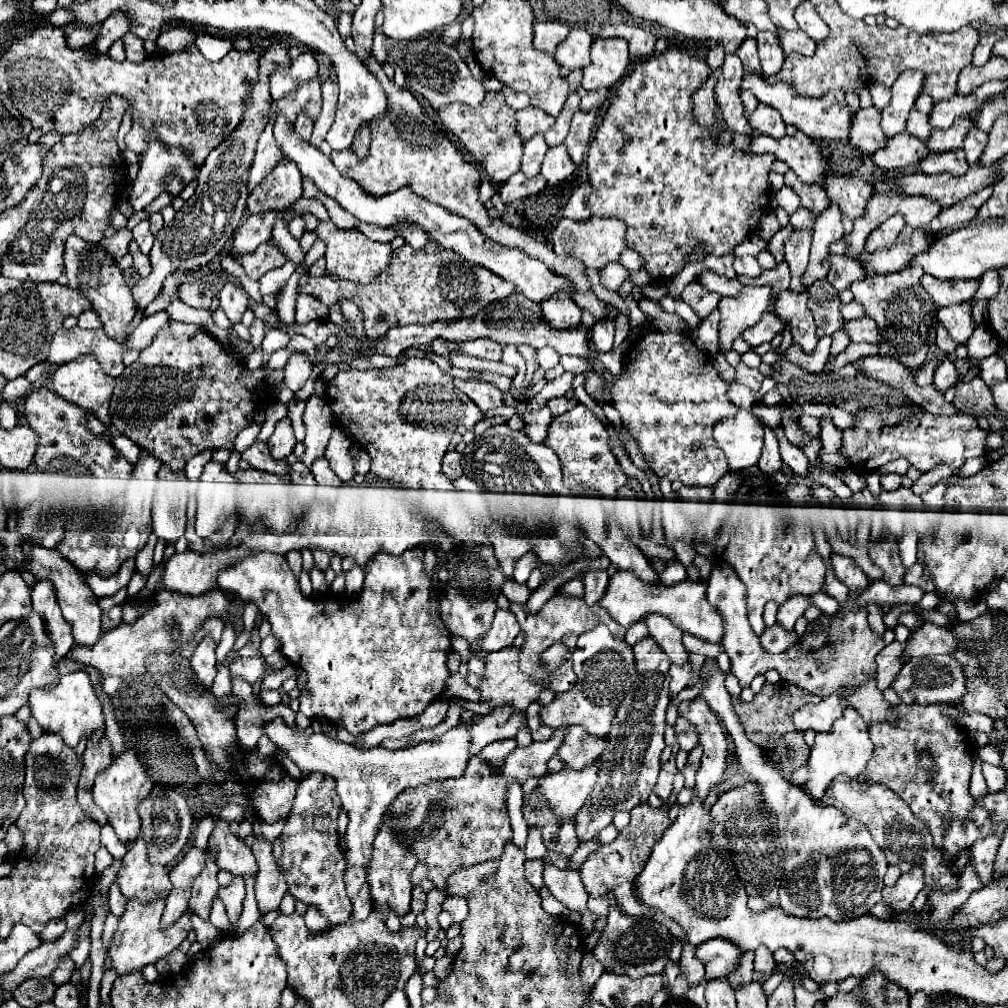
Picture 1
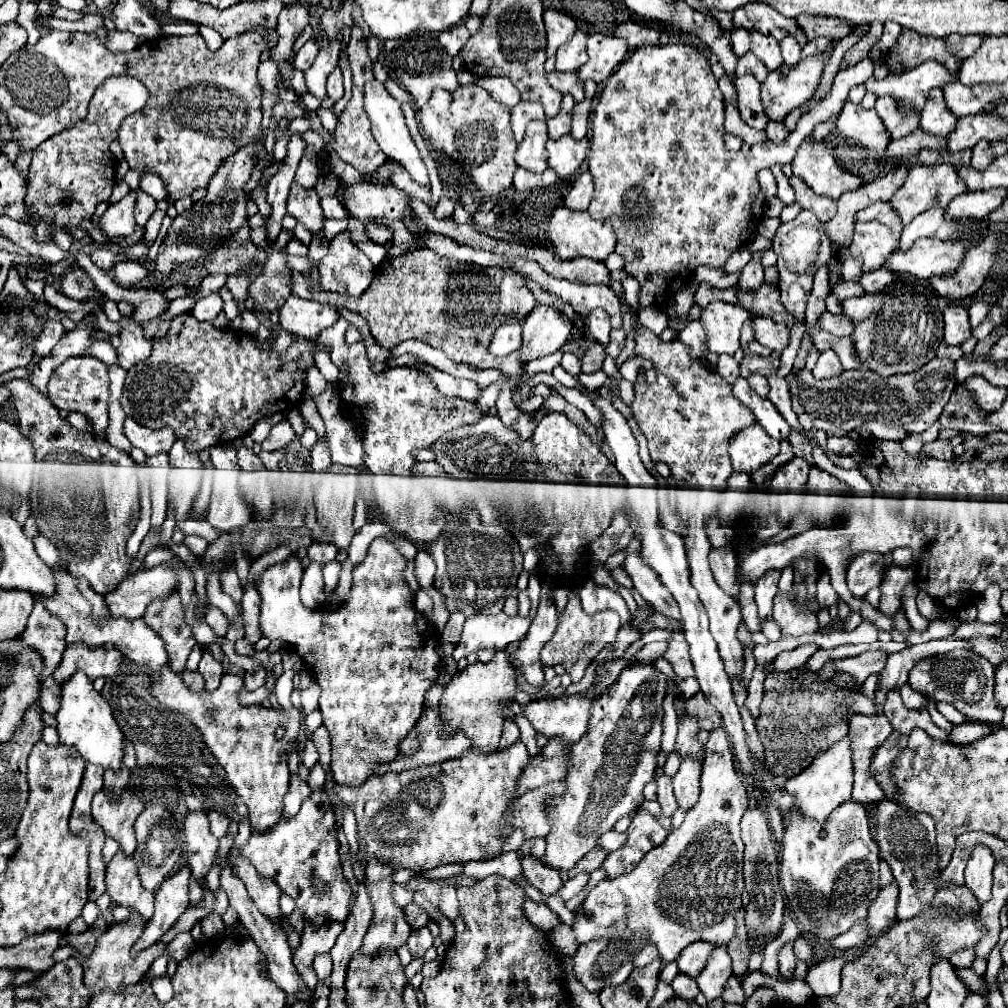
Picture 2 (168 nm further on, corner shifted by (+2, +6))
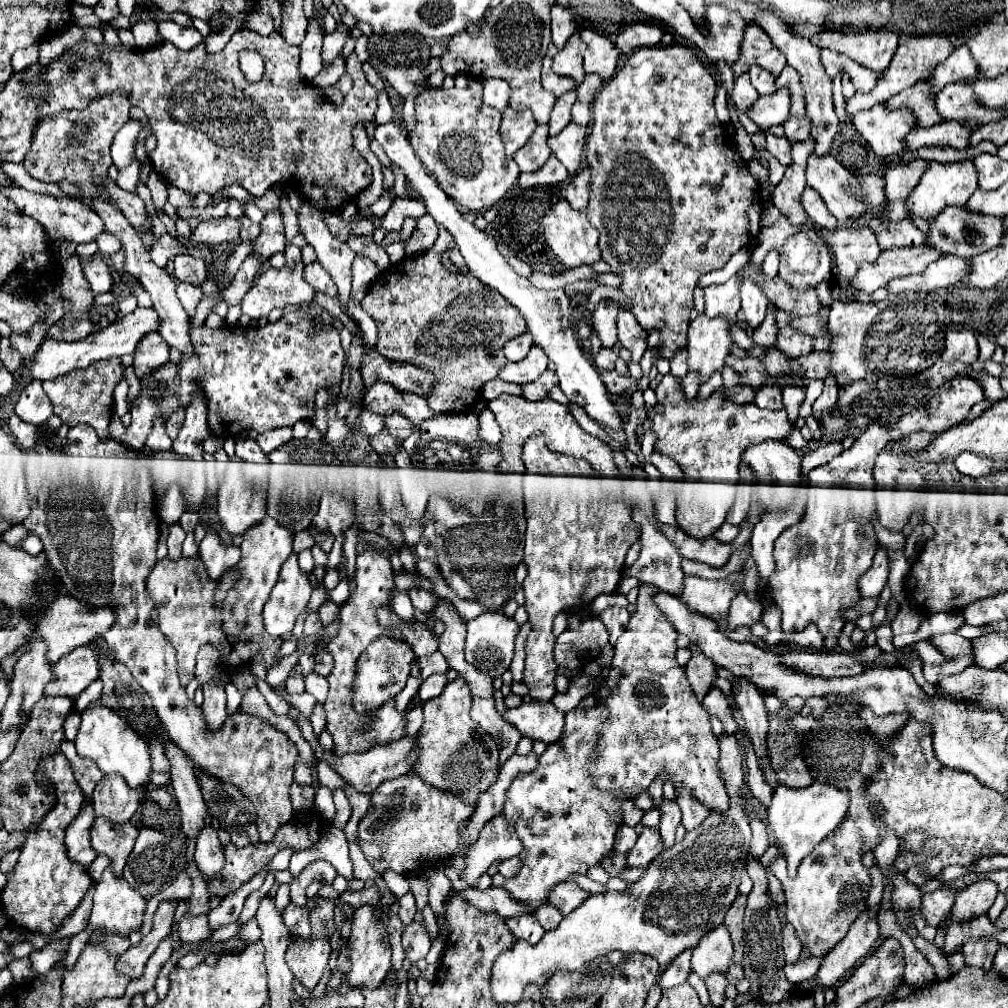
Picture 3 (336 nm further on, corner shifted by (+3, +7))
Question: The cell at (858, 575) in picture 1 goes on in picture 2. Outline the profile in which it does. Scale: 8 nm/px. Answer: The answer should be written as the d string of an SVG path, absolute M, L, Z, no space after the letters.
M859 553L853 557L847 569L847 585L855 597L865 597L869 589L879 587L883 581L883 555L881 553Z

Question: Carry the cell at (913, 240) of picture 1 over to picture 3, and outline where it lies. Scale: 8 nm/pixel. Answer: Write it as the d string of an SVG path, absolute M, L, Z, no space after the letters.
M946 206L938 216L934 216L930 220L926 240L930 244L934 244L938 250L942 250L942 254L954 254L954 256L970 258L970 256L976 256L980 252L990 250L992 246L998 246L1002 234L1004 234L1004 228L1002 228L1000 218L974 214L974 212L968 212L968 210L958 208L958 206Z

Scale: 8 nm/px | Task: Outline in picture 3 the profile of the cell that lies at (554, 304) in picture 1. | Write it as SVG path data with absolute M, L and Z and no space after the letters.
M532 344L528 356L520 362L512 362L512 364L506 364L502 370L500 370L500 378L506 380L506 382L514 382L514 384L524 384L524 382L532 382L536 380L548 366L548 356L546 352L538 346L538 344Z

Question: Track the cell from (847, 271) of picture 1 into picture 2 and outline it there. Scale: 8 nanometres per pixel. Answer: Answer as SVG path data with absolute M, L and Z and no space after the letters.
M881 267L877 271L871 271L871 273L865 273L859 281L859 285L867 291L867 293L877 293L877 291L883 291L887 285L891 283L891 271Z

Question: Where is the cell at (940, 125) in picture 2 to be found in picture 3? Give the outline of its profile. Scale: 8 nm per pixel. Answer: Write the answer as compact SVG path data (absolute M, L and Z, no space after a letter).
M948 84L940 94L936 94L936 110L942 120L958 120L968 126L982 126L982 122L996 122L1000 116L1006 116L1006 110L988 110L982 114L982 108L976 106L976 98L972 98L970 84Z

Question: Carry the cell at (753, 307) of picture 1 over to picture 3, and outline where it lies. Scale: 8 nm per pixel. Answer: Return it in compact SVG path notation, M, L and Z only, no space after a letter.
M700 314L690 322L688 330L690 372L698 372L700 382L710 378L714 372L720 372L732 344L734 340L730 336L730 322L726 318L706 318L706 314Z

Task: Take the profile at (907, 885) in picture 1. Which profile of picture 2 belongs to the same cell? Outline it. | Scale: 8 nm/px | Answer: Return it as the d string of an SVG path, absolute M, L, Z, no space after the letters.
M897 883L887 885L885 889L879 891L877 899L869 905L869 913L865 917L865 925L867 925L867 933L869 937L881 935L885 929L889 929L895 919L897 919Z

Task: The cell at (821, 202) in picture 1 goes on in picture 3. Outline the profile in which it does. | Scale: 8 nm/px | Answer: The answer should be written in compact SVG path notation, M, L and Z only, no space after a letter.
M806 186L804 192L802 192L802 198L800 198L800 204L804 206L806 214L810 216L810 220L812 220L816 226L828 228L828 230L832 230L832 228L838 226L836 216L828 212L828 208L824 206L824 200L816 194L816 190L812 190L812 188Z

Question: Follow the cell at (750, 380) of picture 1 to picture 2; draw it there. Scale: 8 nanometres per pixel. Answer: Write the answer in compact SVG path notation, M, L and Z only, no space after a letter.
M751 375L749 379L749 385L763 397L763 399L767 399L767 393L769 393L769 383L767 383L767 379L763 377L763 375Z

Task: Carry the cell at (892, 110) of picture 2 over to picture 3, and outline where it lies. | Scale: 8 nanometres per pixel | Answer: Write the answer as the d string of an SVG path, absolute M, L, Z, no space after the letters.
M916 82L914 86L910 86L910 88L894 94L888 102L884 102L884 106L888 110L908 108L916 116L916 126L934 126L942 118L936 114L932 98L934 96L930 94L928 84L926 82Z

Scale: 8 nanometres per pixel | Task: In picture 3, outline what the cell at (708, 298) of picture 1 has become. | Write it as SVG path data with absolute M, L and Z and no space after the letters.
M732 276L724 284L710 284L704 288L706 316L734 316L740 310L738 278Z

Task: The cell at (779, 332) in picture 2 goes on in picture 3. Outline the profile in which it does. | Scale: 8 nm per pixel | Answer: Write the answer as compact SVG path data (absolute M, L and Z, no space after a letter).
M784 310L776 312L776 326L778 326L776 350L784 352L790 358L812 352L812 338L808 338L808 334L800 334L798 330L792 330L792 326L788 324L788 314Z

